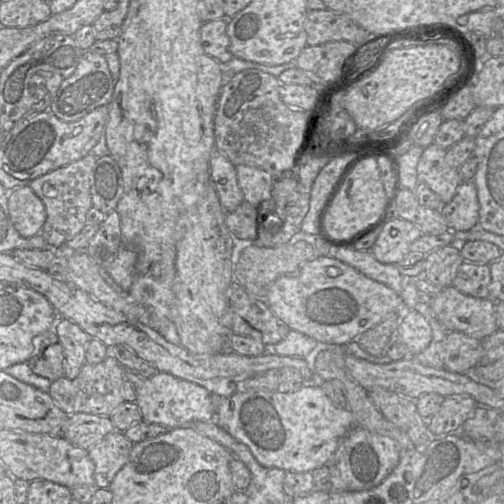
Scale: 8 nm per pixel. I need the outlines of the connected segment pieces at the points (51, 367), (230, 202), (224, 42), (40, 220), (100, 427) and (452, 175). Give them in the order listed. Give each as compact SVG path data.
M55 330L47 331L38 341L36 352L27 361L31 370L55 381L64 375L64 351Z
M216 149L210 158L210 178L220 204L226 212L232 212L242 204L244 199L237 181L235 166Z
M220 18L204 22L200 28L201 44L205 53L221 63L226 63L233 58L229 51L227 25L227 19Z
M30 185L8 193L8 209L18 233L25 238L41 234L46 221L46 208Z
M86 413L68 415L62 436L74 446L89 451L115 430L110 417Z
M432 143L424 148L417 164L419 183L427 185L443 204L451 202L457 187L462 183L458 169L445 161L446 150Z

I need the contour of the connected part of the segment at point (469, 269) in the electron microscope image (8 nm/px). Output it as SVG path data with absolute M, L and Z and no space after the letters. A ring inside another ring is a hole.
M464 261L453 280L452 286L460 292L479 299L490 297L491 272L489 264Z

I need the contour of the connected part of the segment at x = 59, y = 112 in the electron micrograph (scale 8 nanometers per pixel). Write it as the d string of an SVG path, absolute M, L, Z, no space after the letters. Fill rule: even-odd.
M86 50L73 74L61 83L53 97L50 110L62 121L78 121L97 107L109 105L114 87L115 82L105 56Z

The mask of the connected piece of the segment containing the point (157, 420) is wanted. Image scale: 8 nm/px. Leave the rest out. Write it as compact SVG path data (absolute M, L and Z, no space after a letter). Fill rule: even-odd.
M125 368L124 374L137 393L135 403L140 409L142 421L158 424L167 429L187 428L186 426L193 421L214 420L217 399L224 398L212 394L203 386L164 372L157 372L148 379L139 377L133 374L132 370Z

